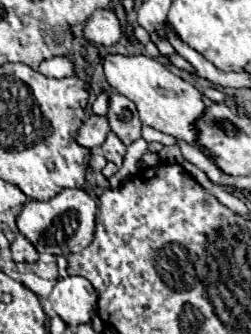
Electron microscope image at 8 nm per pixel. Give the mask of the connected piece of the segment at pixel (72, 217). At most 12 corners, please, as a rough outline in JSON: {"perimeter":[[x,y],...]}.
{"perimeter":[[84,190],[30,200],[16,218],[42,254],[92,242],[96,202]]}

